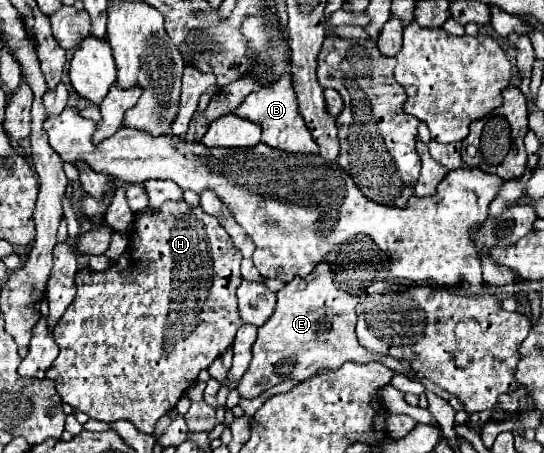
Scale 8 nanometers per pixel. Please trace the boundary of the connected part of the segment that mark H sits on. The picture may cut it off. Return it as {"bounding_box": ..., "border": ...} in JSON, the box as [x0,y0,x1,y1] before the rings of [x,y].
{"bounding_box":[45,200,243,434],"border":[[[185,200],[181,202],[167,202],[159,210],[159,214],[153,214],[151,210],[143,210],[139,222],[135,222],[135,236],[131,238],[131,244],[127,250],[121,254],[119,260],[115,260],[105,272],[77,272],[75,286],[77,294],[75,300],[69,304],[65,314],[59,318],[55,326],[55,342],[59,346],[59,356],[55,358],[53,366],[45,372],[47,378],[55,380],[57,394],[65,404],[69,404],[73,410],[85,412],[93,420],[103,420],[103,422],[117,422],[117,420],[129,420],[135,424],[137,430],[151,434],[155,428],[155,422],[173,410],[179,402],[179,398],[191,388],[197,380],[197,374],[203,368],[209,368],[215,358],[219,358],[235,340],[235,332],[243,324],[237,308],[237,296],[235,290],[241,284],[241,252],[231,244],[231,236],[219,226],[219,222],[213,216],[207,216],[199,206],[191,208]]]}

